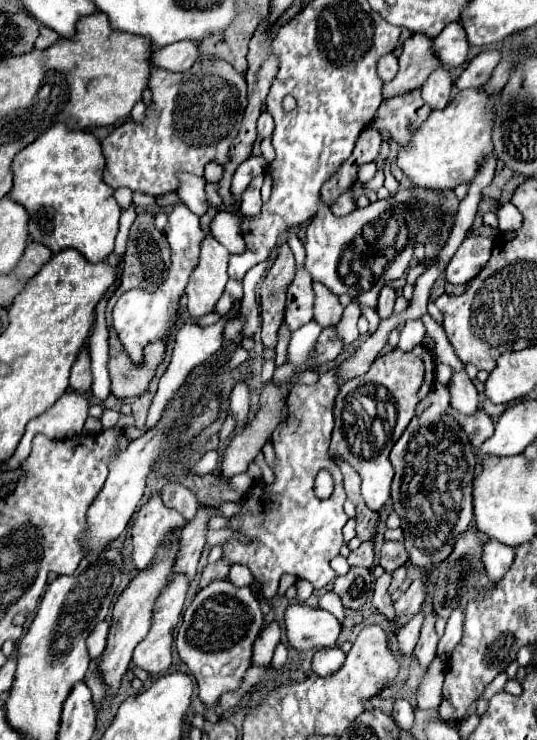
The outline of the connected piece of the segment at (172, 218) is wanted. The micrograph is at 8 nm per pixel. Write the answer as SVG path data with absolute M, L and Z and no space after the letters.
M176 204L172 212L168 214L168 226L166 226L166 238L172 250L172 266L168 270L168 278L156 292L142 292L139 288L124 292L112 312L112 326L124 344L124 350L132 356L134 362L142 360L142 348L148 342L160 340L168 332L168 318L176 316L178 300L185 291L189 277L199 261L201 242L205 237L200 226L200 217L192 214L184 204Z

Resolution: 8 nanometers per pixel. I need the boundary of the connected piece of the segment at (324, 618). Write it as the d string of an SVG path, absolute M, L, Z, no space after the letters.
M290 604L284 612L284 622L286 622L286 636L288 642L294 650L298 652L308 652L308 650L322 650L322 648L334 648L338 634L340 634L340 624L332 614L328 614L322 608L310 608L308 604Z

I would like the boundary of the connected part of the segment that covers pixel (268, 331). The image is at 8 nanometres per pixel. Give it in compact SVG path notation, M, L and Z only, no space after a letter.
M282 244L278 248L278 258L266 272L262 284L260 284L260 318L262 318L262 328L260 336L266 348L276 346L276 332L284 320L284 302L286 302L286 290L288 284L294 278L296 262L294 254L288 244Z

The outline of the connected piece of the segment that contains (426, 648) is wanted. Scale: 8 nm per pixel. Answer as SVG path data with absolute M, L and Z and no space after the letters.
M426 600L426 610L428 610L428 618L422 626L422 632L420 632L420 640L418 644L414 646L414 658L418 660L418 664L428 670L430 662L434 660L436 656L436 644L438 644L438 636L434 632L434 626L432 626L432 618L434 618L434 610L432 610L432 600Z

